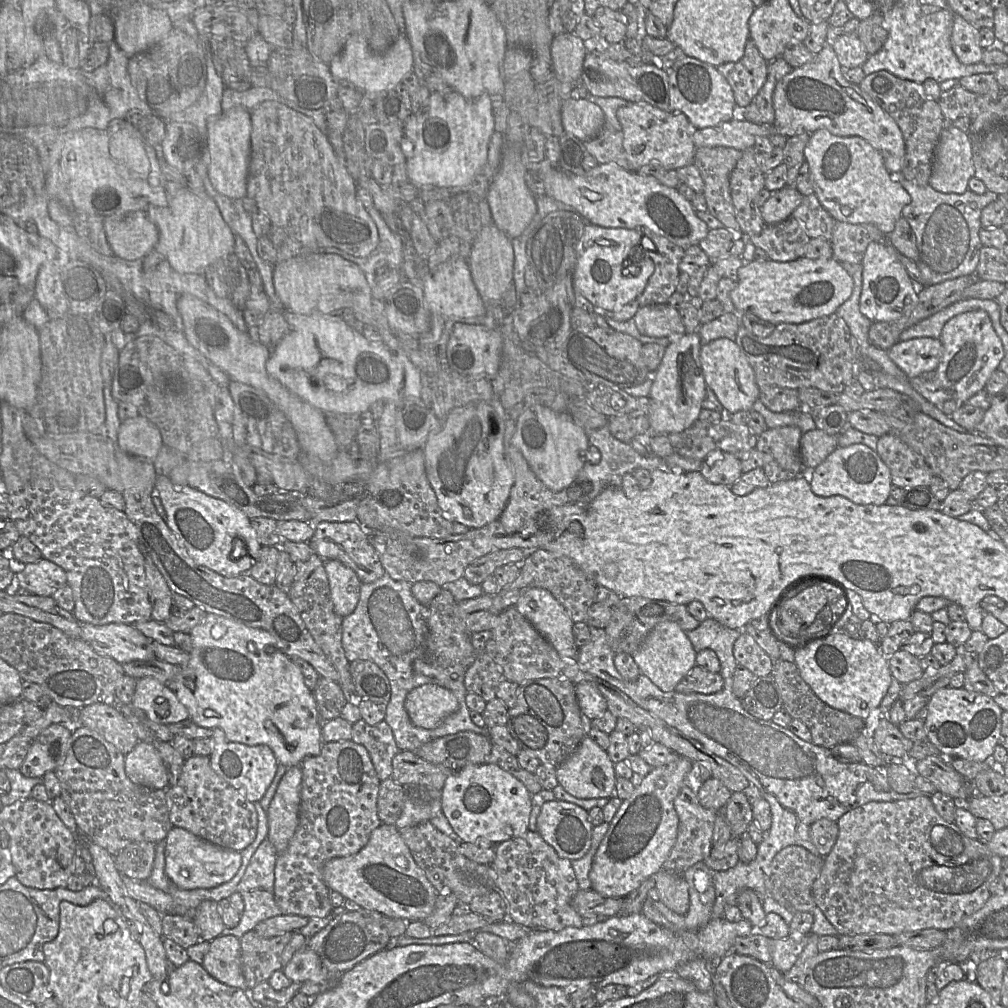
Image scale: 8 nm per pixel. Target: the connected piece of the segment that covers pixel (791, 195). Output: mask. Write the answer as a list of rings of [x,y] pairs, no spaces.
[[[785,186],[770,192],[770,197],[760,208],[765,225],[777,224],[792,217],[804,197],[795,186]]]

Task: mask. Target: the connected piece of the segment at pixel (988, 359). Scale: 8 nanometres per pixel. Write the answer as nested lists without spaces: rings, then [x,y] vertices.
[[[984,310],[964,312],[951,318],[942,329],[940,341],[943,355],[935,371],[935,378],[925,380],[919,376],[909,378],[909,382],[918,393],[941,410],[941,405],[946,401],[955,401],[962,405],[983,390],[998,368],[1004,349],[989,315]]]

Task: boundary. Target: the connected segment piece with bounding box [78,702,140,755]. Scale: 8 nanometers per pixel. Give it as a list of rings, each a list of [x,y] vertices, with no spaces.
[[[97,702],[79,709],[78,713],[83,727],[98,732],[124,755],[140,742],[122,710],[115,705]]]

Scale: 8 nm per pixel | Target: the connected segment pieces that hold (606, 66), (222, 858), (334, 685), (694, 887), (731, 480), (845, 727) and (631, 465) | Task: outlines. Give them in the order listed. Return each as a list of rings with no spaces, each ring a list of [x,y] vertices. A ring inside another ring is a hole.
[[[596,49],[596,50],[591,50],[587,53],[584,62],[583,62],[583,69],[581,73],[581,78],[580,78],[580,84],[583,85],[588,93],[591,96],[596,96],[596,97],[618,97],[627,100],[628,102],[646,102],[649,103],[650,105],[653,105],[663,111],[670,112],[670,113],[681,113],[681,112],[673,112],[670,108],[669,105],[669,82],[668,82],[668,75],[667,73],[660,68],[657,68],[651,64],[645,63],[639,66],[632,66],[630,64],[627,64],[625,62],[618,62],[614,61],[608,57],[606,57],[604,54],[601,53],[602,49]]]
[[[174,826],[165,838],[165,873],[179,888],[192,890],[214,888],[230,881],[238,872],[242,855],[202,839],[188,830]]]
[[[320,677],[312,692],[316,699],[320,718],[323,721],[328,721],[342,715],[342,709],[347,700],[337,682]]]
[[[703,861],[697,862],[682,873],[688,883],[690,907],[685,914],[677,914],[660,900],[654,901],[656,909],[674,926],[674,931],[698,930],[712,919],[715,902],[713,873]]]
[[[714,449],[701,461],[700,474],[713,484],[731,487],[743,472],[741,462],[735,455]]]
[[[779,658],[773,666],[772,677],[780,691],[783,708],[792,718],[800,720],[808,727],[813,744],[831,751],[834,746],[852,742],[854,738],[861,734],[865,720],[832,708],[821,701],[802,679],[795,663]]]
[[[606,425],[602,428],[595,430],[585,431],[590,445],[595,446],[601,453],[601,460],[597,464],[586,462],[578,474],[576,481],[579,483],[589,482],[590,491],[586,492],[581,499],[575,503],[583,505],[589,505],[590,502],[605,488],[609,486],[620,487],[622,478],[626,473],[632,473],[636,468],[645,468],[650,472],[654,469],[660,469],[663,471],[670,470],[669,466],[665,462],[665,459],[656,456],[655,454],[642,455],[638,453],[632,444],[624,443],[612,436],[609,430],[609,426]]]

